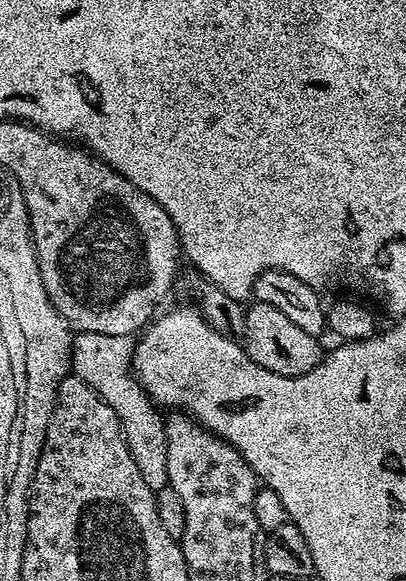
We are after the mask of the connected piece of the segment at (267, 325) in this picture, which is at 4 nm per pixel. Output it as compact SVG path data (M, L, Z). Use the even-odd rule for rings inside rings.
M254 302L246 310L246 335L244 347L246 353L264 370L272 370L285 376L303 376L308 374L322 361L324 348L320 345L319 337L304 334L292 318L276 310L276 306L268 306L268 302Z

